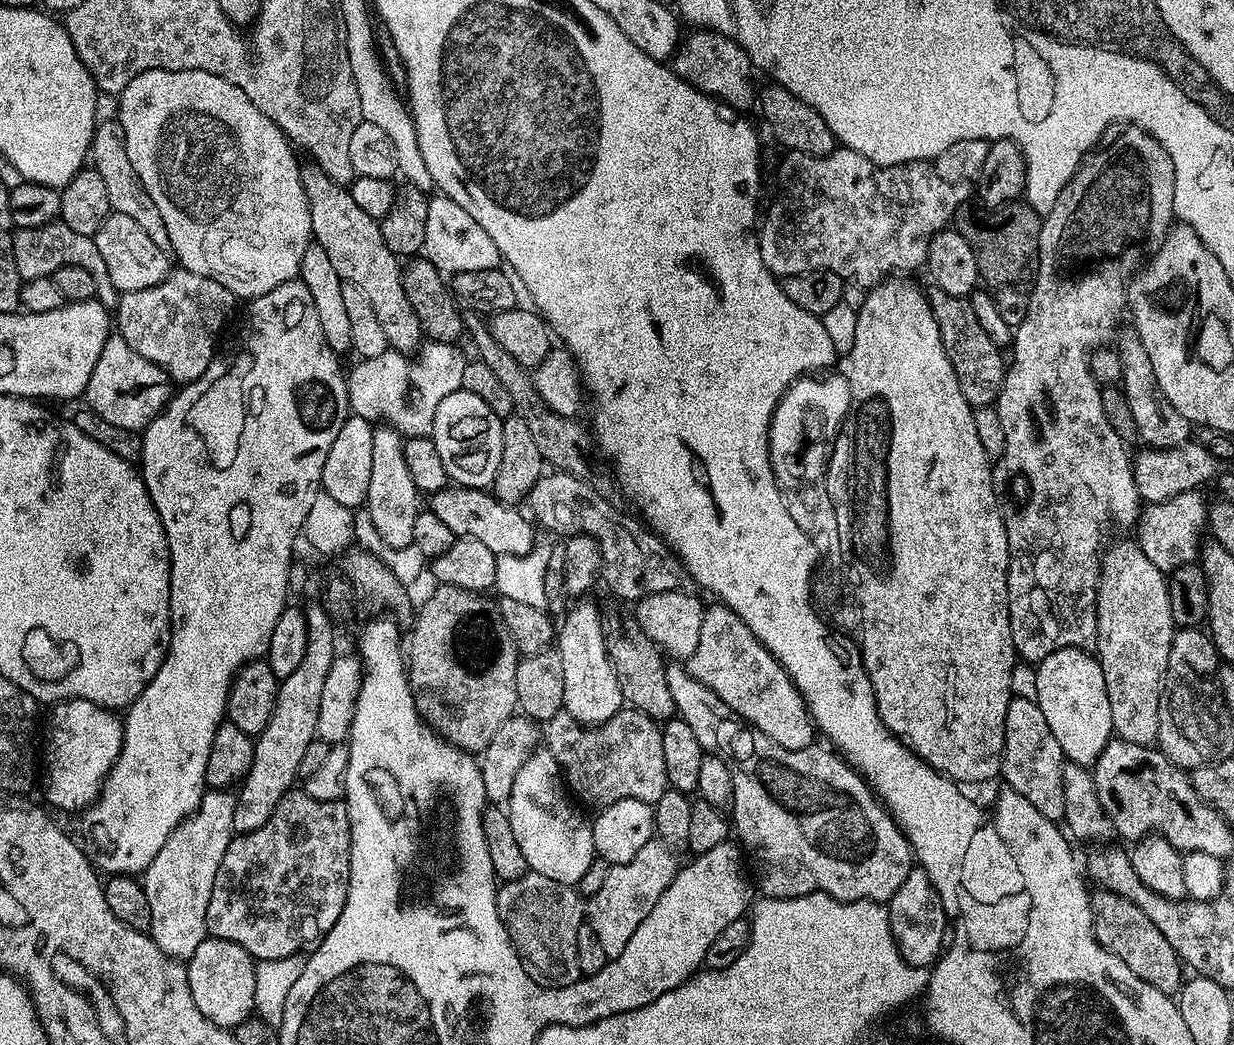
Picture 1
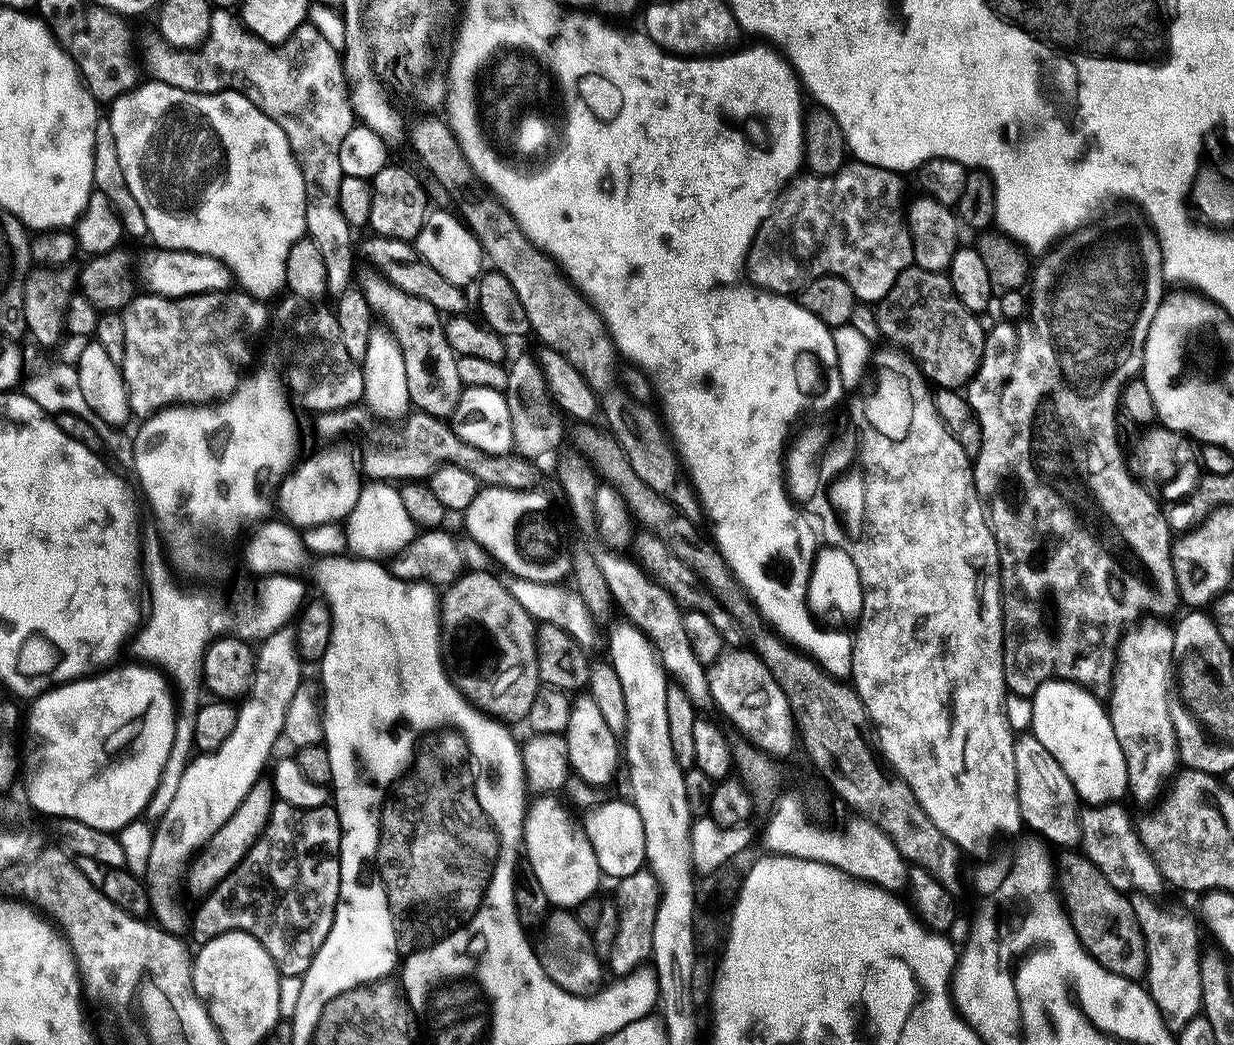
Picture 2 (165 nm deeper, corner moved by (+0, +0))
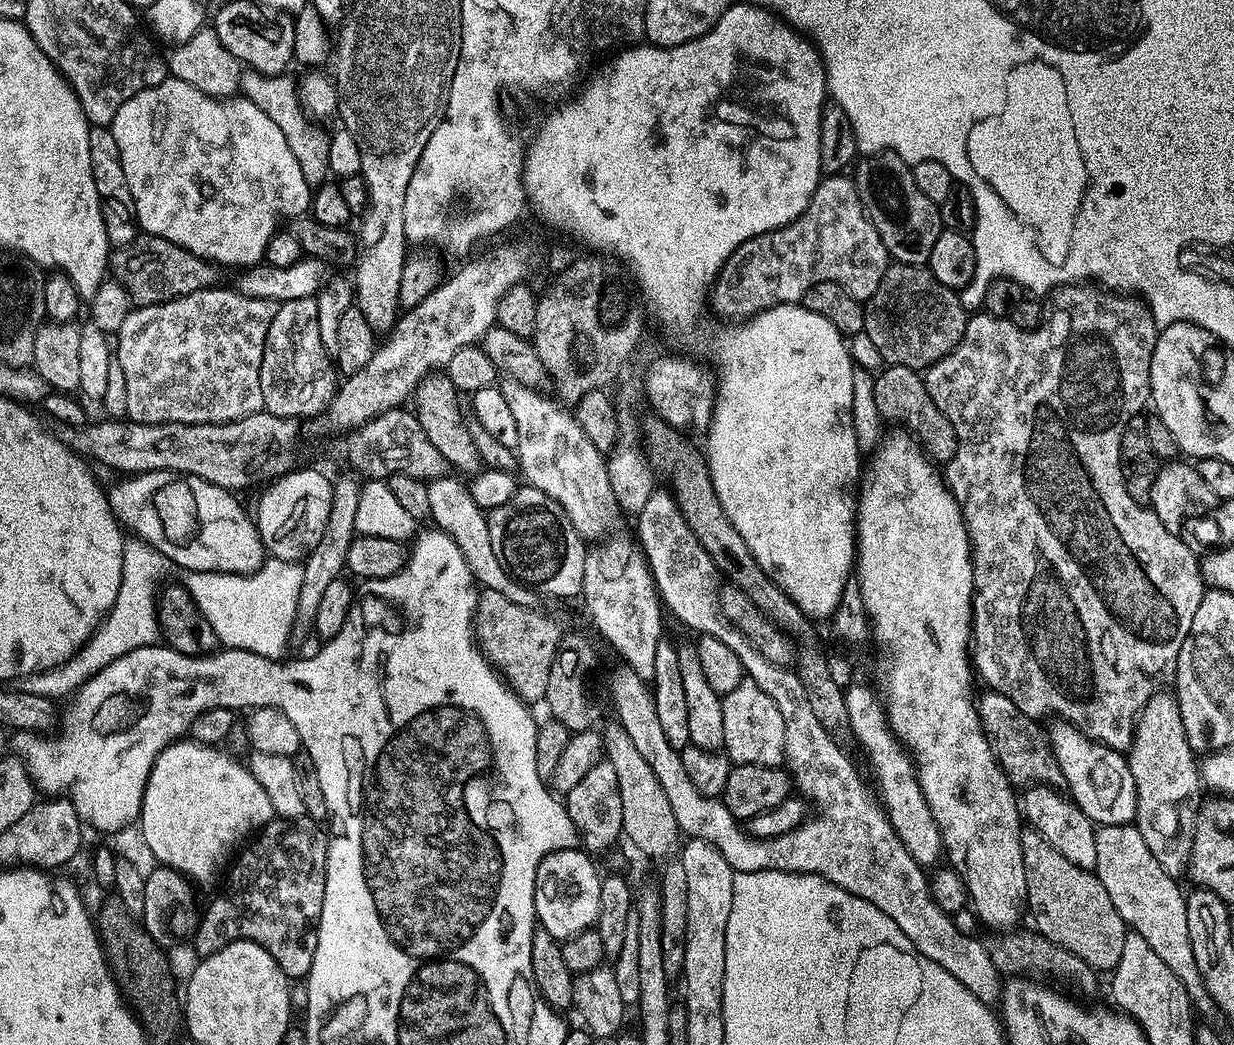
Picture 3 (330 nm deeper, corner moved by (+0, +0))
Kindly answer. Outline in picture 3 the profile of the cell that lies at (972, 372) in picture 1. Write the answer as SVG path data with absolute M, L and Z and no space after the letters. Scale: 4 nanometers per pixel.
M892 262L878 290L864 304L863 335L867 343L878 346L885 365L924 370L958 347L968 331L968 318L957 289L942 286L927 267Z

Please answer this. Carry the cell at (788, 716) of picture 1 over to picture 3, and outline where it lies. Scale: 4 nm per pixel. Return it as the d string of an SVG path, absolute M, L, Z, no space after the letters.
M745 678L734 690L723 693L722 730L724 747L733 765L757 764L758 766L781 767L784 759L784 723L778 706L752 680Z

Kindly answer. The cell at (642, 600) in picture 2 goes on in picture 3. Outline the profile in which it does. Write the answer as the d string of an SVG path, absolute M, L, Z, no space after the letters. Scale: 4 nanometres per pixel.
M501 379L498 387L500 393L506 398L506 406L510 406L510 414L514 414L514 426L518 426L518 442L515 446L515 453L519 460L519 475L521 477L524 475L528 479L525 481L531 487L542 490L550 498L554 498L554 502L558 502L558 506L562 506L562 510L566 510L566 518L570 518L570 522L574 526L574 530L578 530L581 540L592 542L603 537L605 535L604 527L612 523L615 516L618 515L614 490L610 490L608 461L605 453L596 449L594 442L590 442L590 438L586 438L586 434L582 434L582 426L578 426L575 415L569 409L567 412L564 409L567 407L563 403L557 402L555 399L552 401L550 397L543 396L545 394L543 391L527 388L525 384L520 384L517 380Z

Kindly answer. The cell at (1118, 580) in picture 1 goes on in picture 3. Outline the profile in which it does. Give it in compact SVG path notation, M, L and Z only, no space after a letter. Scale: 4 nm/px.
M1173 723L1173 728L1152 724L1149 728L1137 727L1126 759L1130 774L1134 774L1135 826L1146 841L1146 846L1150 846L1150 854L1158 858L1158 866L1162 866L1164 873L1173 878L1183 877L1192 856L1192 839L1202 807L1197 753L1188 745L1180 723Z

